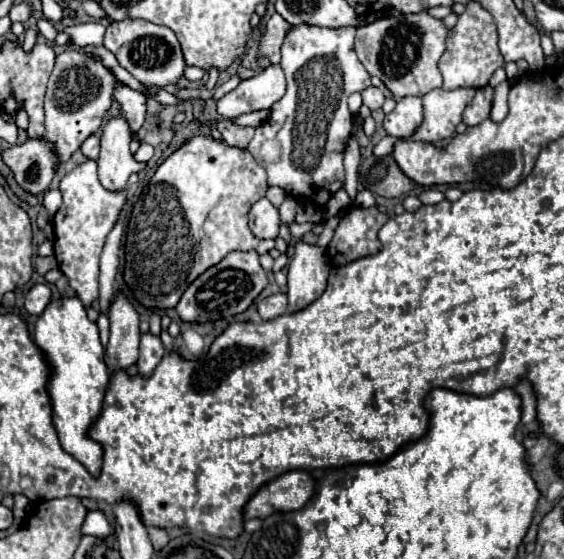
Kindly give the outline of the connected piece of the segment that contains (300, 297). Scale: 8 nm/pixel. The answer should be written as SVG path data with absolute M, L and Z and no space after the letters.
M298 242L288 266L288 312L300 312L322 296L328 284L330 264L318 246Z

